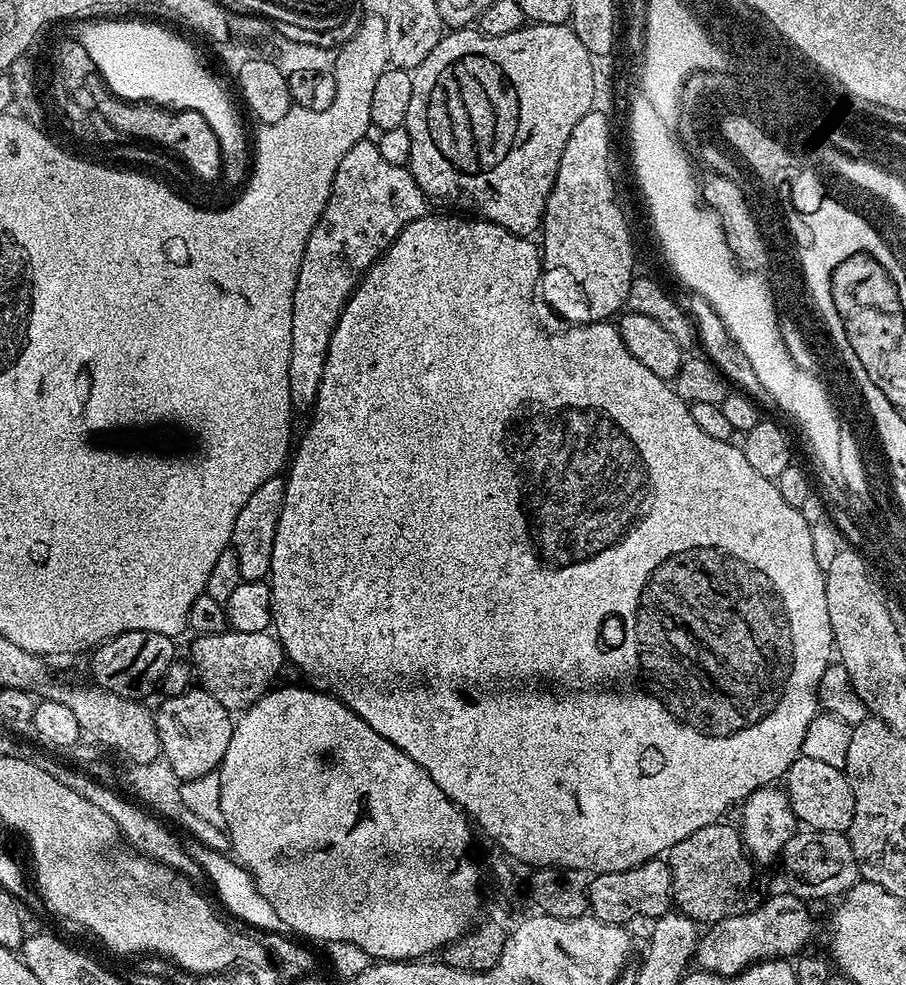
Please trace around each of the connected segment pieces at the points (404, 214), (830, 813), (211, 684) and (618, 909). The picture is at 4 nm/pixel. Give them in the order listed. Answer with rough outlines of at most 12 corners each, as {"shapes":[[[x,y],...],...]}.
{"shapes":[[[358,141],[292,299],[290,402],[316,407],[356,285],[430,201]],[[800,755],[784,789],[807,829],[847,833],[854,792],[843,769]],[[271,631],[196,636],[199,687],[233,714],[277,683]],[[664,858],[587,881],[588,912],[624,926],[673,907]]]}

